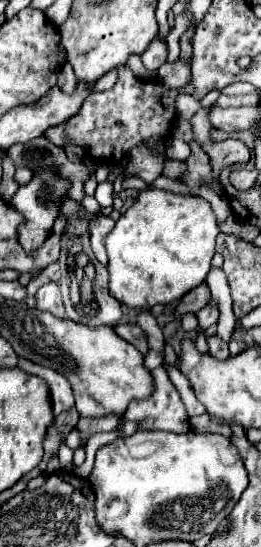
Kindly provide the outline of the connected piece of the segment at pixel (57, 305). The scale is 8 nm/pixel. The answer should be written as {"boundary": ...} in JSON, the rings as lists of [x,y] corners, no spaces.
{"boundary":[[[54,282],[44,284],[36,292],[36,308],[40,308],[42,312],[52,312],[56,318],[64,318],[66,316],[62,300],[60,300],[60,288],[58,288],[58,284],[54,284]]]}

